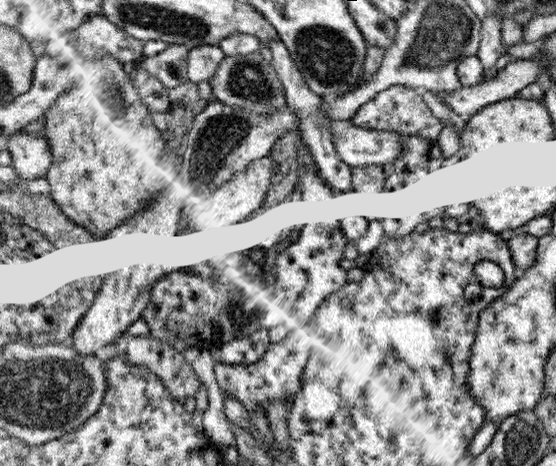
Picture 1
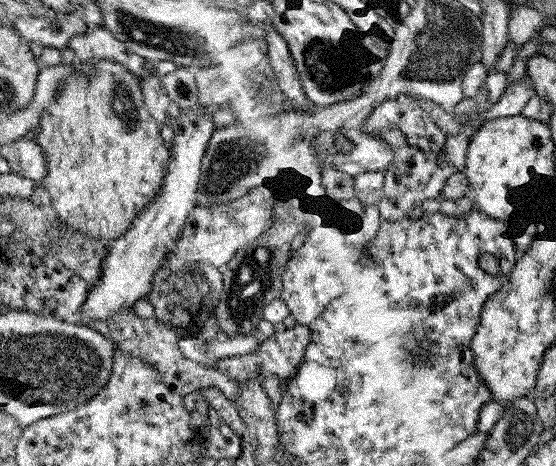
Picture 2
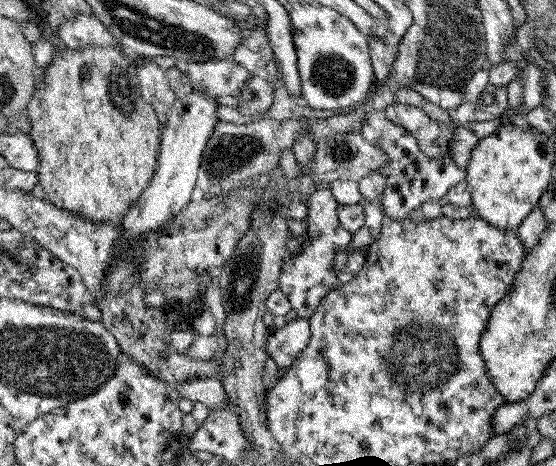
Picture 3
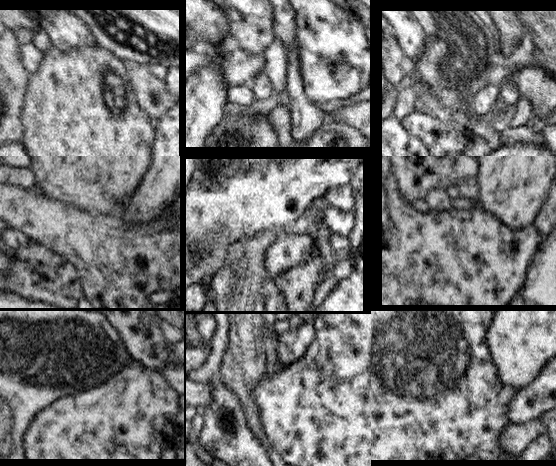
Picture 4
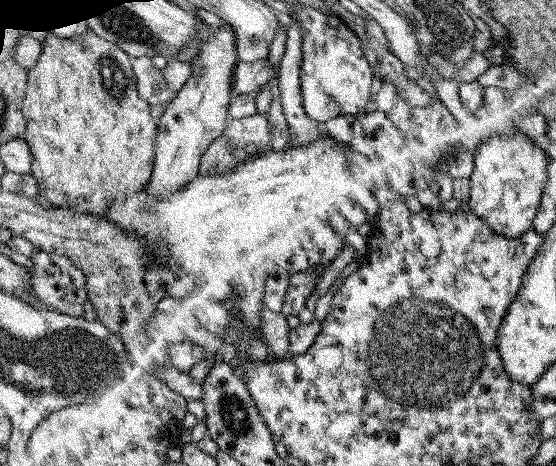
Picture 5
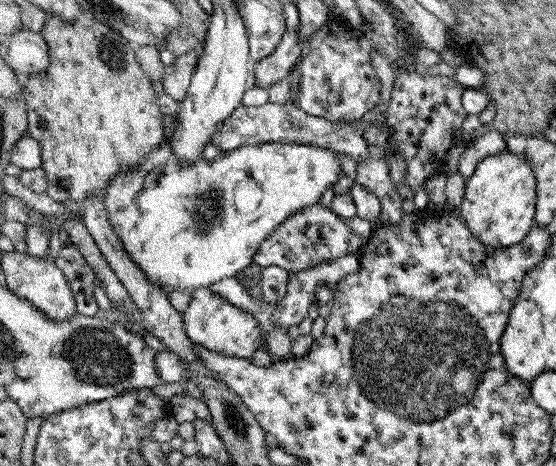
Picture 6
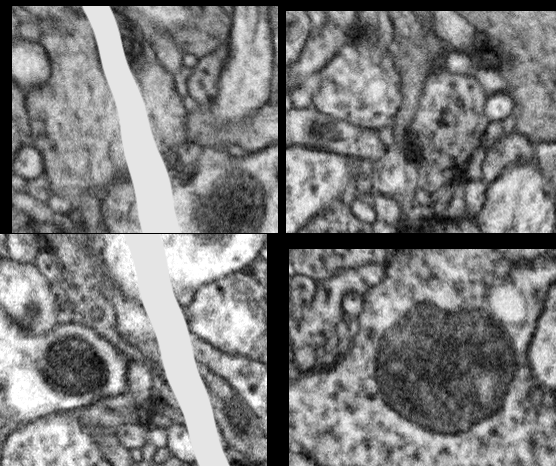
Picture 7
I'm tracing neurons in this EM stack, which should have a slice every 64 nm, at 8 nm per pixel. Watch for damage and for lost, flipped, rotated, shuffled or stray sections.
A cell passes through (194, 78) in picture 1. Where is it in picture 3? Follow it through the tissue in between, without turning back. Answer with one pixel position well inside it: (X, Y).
(221, 78)

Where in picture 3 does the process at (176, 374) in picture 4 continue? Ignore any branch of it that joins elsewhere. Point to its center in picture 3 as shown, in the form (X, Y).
(211, 392)

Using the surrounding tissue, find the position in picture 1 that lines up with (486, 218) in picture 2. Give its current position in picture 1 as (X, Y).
(489, 234)

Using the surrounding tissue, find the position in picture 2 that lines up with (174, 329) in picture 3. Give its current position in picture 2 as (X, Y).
(178, 335)

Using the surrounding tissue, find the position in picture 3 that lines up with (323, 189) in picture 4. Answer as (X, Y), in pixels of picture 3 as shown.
(331, 186)

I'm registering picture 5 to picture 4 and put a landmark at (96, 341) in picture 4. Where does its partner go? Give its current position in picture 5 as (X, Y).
(93, 352)

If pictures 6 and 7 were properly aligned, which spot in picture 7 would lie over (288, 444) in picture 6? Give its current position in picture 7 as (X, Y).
(313, 454)

